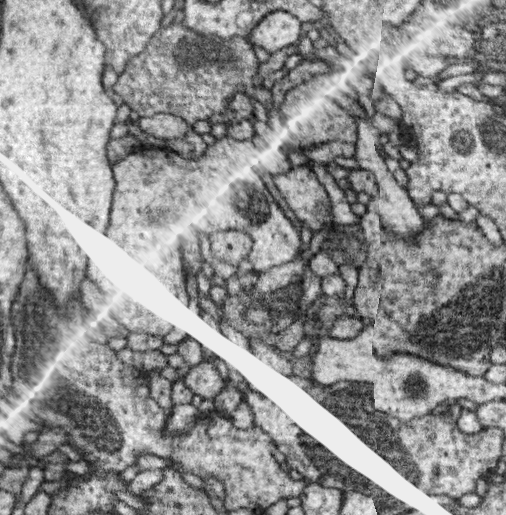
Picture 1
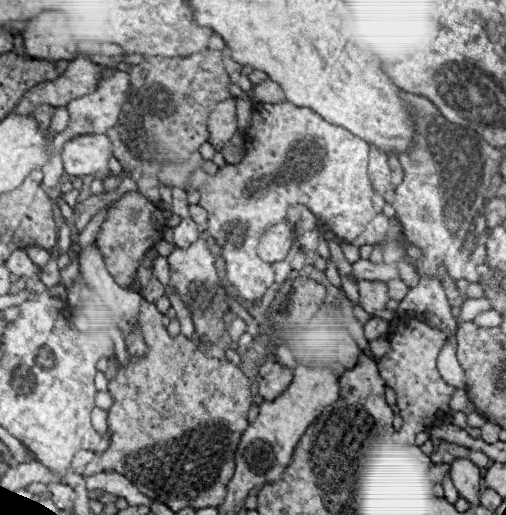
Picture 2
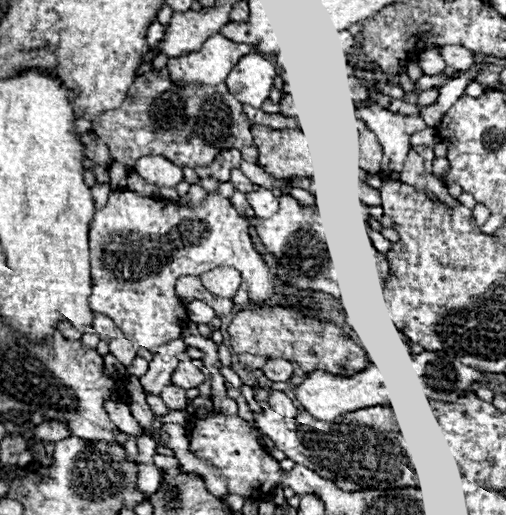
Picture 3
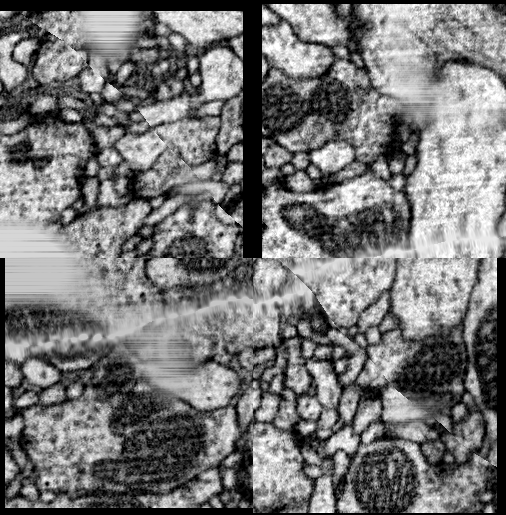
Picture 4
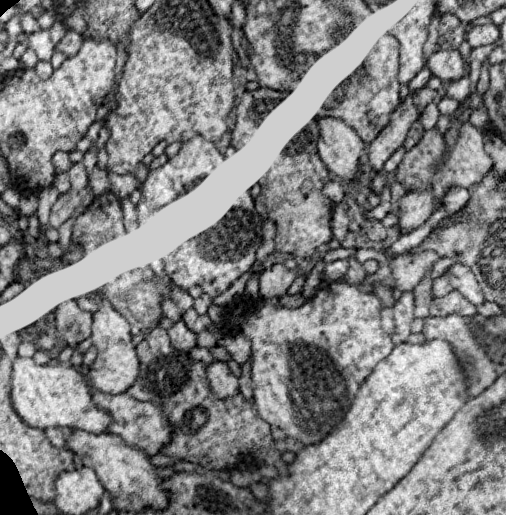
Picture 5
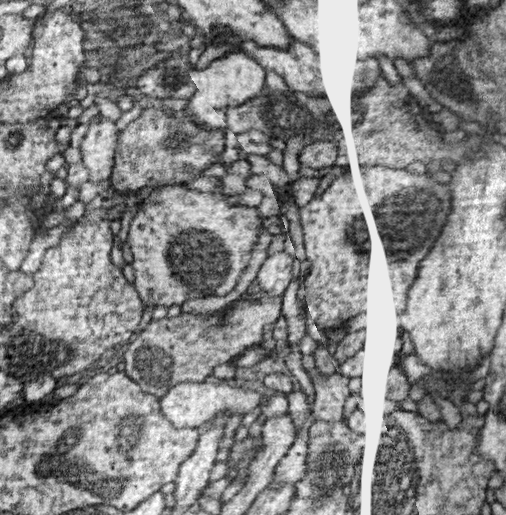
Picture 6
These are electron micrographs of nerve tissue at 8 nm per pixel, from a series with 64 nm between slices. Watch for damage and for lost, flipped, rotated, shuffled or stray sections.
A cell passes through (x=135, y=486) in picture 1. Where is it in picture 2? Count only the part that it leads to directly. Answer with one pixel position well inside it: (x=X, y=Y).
(x=473, y=308)

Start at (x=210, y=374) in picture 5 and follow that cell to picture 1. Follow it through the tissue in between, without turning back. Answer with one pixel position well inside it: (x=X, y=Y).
(x=167, y=127)

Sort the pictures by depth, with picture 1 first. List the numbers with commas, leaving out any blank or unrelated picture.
1, 2, 3, 4, 5, 6

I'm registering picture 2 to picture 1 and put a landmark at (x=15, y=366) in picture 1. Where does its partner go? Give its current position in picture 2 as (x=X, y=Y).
(x=470, y=130)

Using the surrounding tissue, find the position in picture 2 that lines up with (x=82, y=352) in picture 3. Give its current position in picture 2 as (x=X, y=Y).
(x=408, y=198)

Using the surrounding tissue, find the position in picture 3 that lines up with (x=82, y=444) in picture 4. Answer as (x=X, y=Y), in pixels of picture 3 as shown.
(x=478, y=446)

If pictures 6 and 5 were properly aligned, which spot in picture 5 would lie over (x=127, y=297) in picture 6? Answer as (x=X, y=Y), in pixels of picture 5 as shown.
(x=198, y=127)

